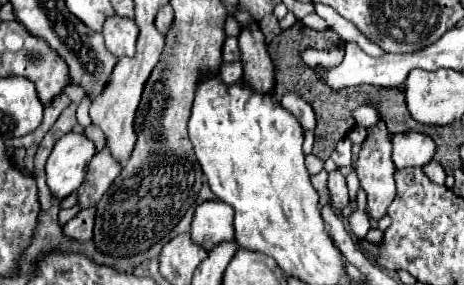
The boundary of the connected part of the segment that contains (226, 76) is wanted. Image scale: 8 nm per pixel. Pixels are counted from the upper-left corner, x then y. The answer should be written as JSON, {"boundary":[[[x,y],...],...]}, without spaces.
{"boundary":[[[223,62],[219,75],[220,79],[222,79],[226,85],[233,85],[234,83],[237,83],[243,76],[243,68],[241,62]]]}

